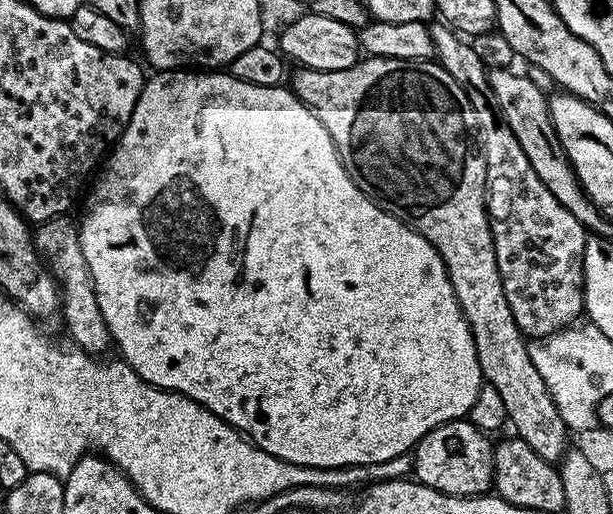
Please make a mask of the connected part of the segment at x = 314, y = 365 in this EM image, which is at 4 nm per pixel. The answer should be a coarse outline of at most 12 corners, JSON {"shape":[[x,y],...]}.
{"shape":[[162,70],[78,218],[138,376],[316,472],[482,385],[287,85]]}

